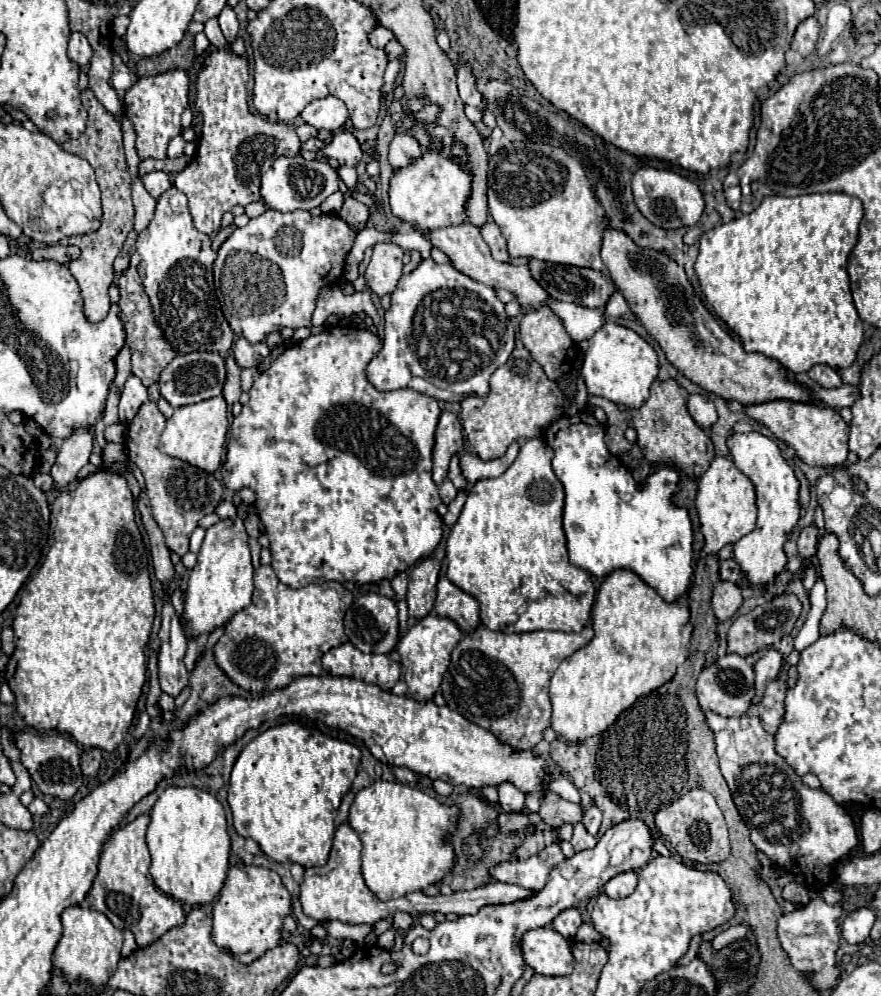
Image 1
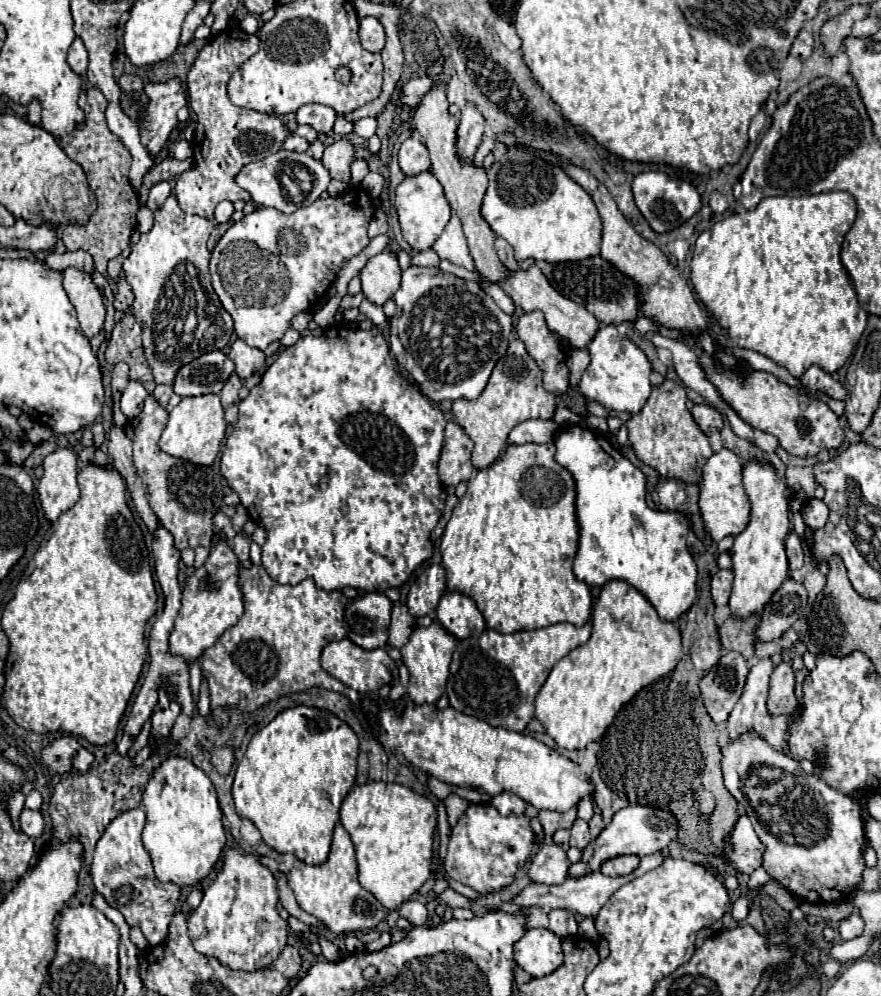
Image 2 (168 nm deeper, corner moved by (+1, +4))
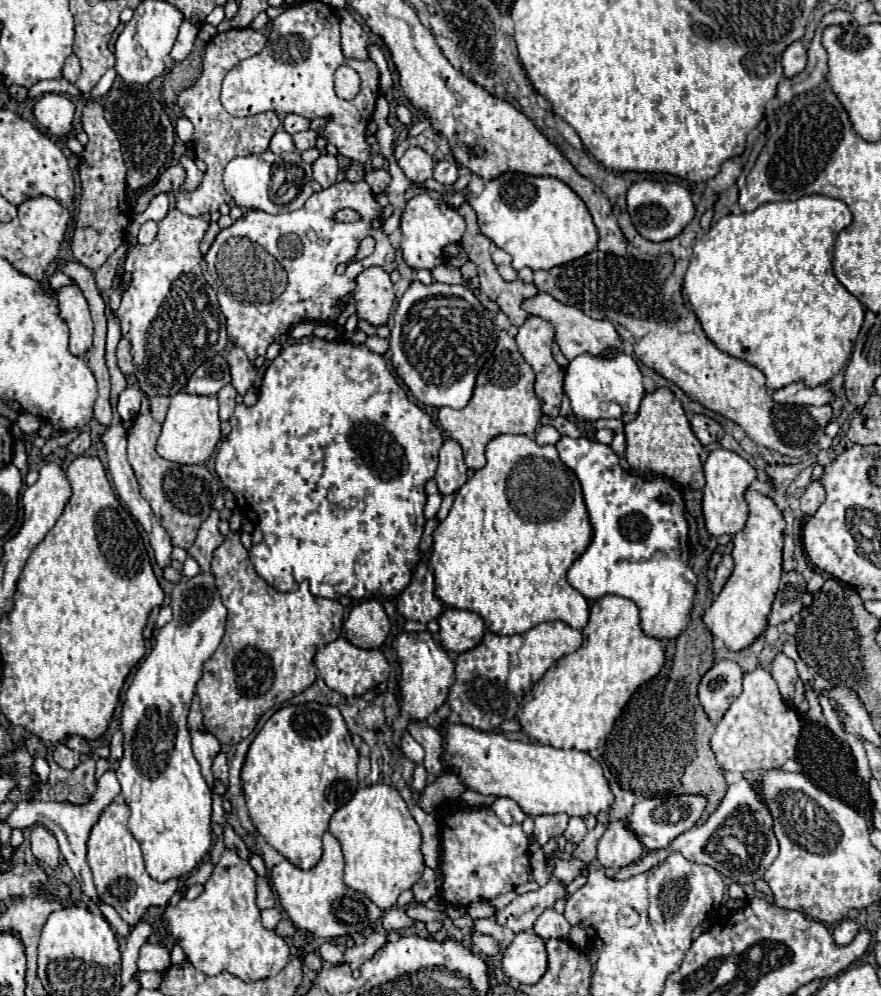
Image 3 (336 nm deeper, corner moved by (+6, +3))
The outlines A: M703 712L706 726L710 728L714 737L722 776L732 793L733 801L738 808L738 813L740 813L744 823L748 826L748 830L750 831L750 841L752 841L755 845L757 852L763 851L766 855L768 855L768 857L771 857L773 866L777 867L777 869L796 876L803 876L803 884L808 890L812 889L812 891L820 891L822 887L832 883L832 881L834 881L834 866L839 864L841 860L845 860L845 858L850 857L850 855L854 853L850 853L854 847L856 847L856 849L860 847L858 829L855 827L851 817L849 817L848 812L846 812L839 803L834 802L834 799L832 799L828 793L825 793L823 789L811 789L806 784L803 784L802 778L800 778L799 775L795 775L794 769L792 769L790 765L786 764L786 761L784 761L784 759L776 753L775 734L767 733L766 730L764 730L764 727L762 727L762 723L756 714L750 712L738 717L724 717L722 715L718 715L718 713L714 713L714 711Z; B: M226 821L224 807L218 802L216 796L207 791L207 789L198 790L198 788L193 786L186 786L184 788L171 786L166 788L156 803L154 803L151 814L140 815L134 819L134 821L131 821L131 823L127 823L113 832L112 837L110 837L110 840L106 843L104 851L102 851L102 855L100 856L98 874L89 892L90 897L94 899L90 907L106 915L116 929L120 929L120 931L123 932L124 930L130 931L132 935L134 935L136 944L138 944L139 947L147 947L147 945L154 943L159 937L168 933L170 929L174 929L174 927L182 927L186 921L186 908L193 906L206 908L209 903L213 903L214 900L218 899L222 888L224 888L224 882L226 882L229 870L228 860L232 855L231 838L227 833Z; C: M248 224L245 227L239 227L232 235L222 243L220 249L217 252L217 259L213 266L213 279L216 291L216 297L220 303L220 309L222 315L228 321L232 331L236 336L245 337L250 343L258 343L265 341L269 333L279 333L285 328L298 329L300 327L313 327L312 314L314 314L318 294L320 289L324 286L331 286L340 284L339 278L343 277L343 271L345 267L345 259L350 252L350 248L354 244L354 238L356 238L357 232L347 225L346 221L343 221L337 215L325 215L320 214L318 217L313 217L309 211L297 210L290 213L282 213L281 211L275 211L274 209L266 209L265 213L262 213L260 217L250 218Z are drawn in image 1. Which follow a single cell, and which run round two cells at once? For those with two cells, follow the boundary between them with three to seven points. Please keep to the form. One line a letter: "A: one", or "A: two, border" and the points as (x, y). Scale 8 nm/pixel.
A: one
B: two, border (149, 815), (145, 843), (150, 856), (148, 872), (152, 882), (186, 907)
C: one

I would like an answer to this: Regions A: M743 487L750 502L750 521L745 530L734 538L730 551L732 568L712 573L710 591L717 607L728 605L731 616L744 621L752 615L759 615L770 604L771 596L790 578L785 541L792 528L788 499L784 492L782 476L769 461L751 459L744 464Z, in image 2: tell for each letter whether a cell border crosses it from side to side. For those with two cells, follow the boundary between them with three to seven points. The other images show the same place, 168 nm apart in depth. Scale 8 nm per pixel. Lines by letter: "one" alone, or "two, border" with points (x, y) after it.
A: two, border (732, 568), (733, 580), (728, 604)

